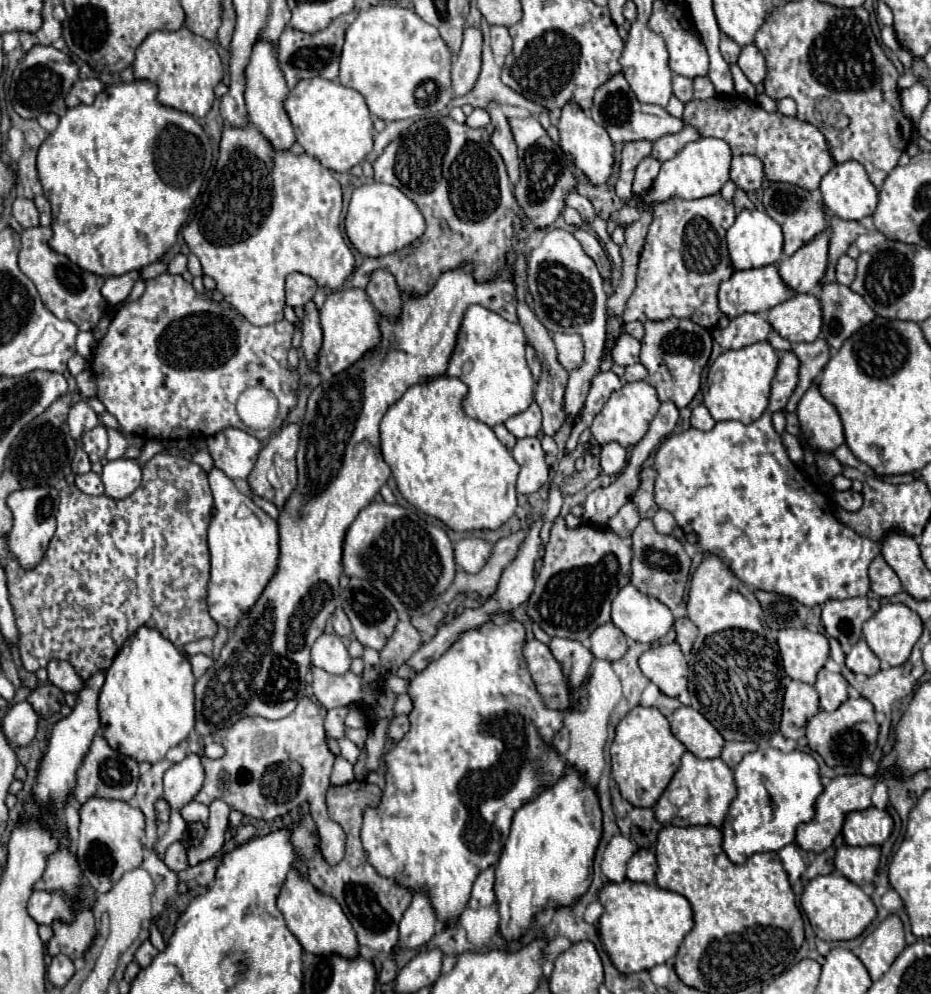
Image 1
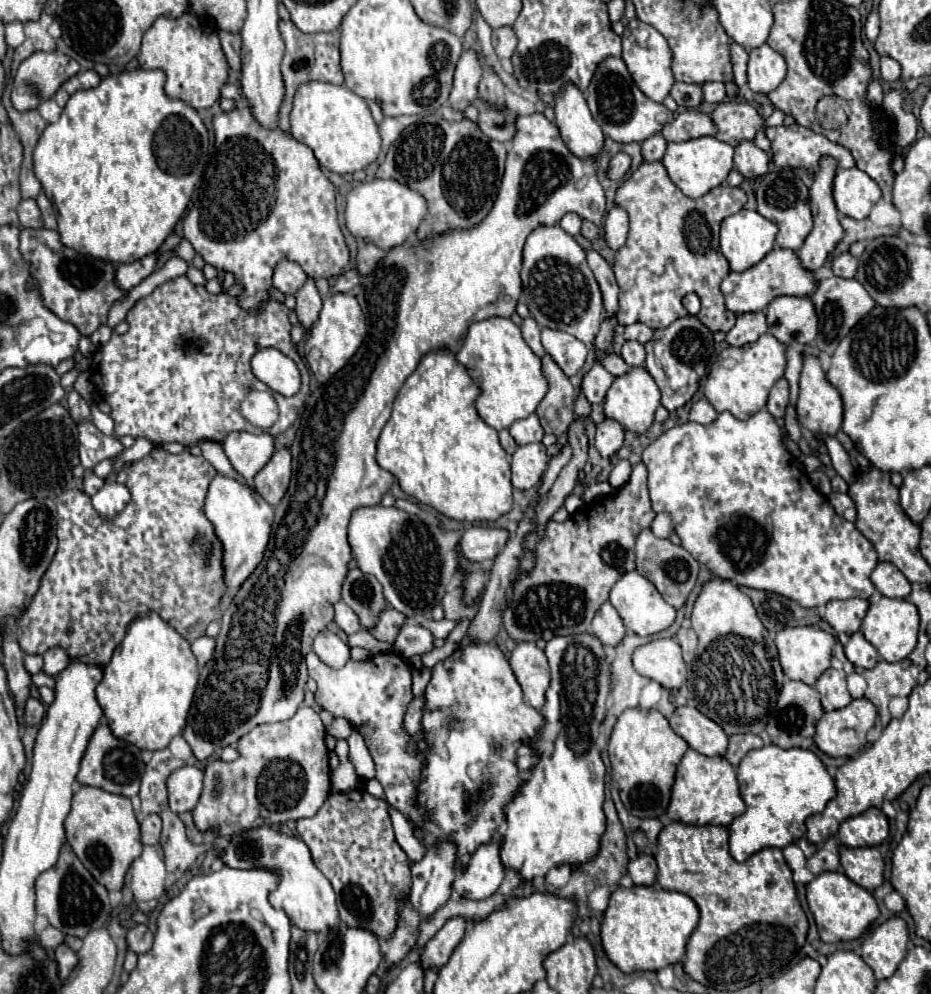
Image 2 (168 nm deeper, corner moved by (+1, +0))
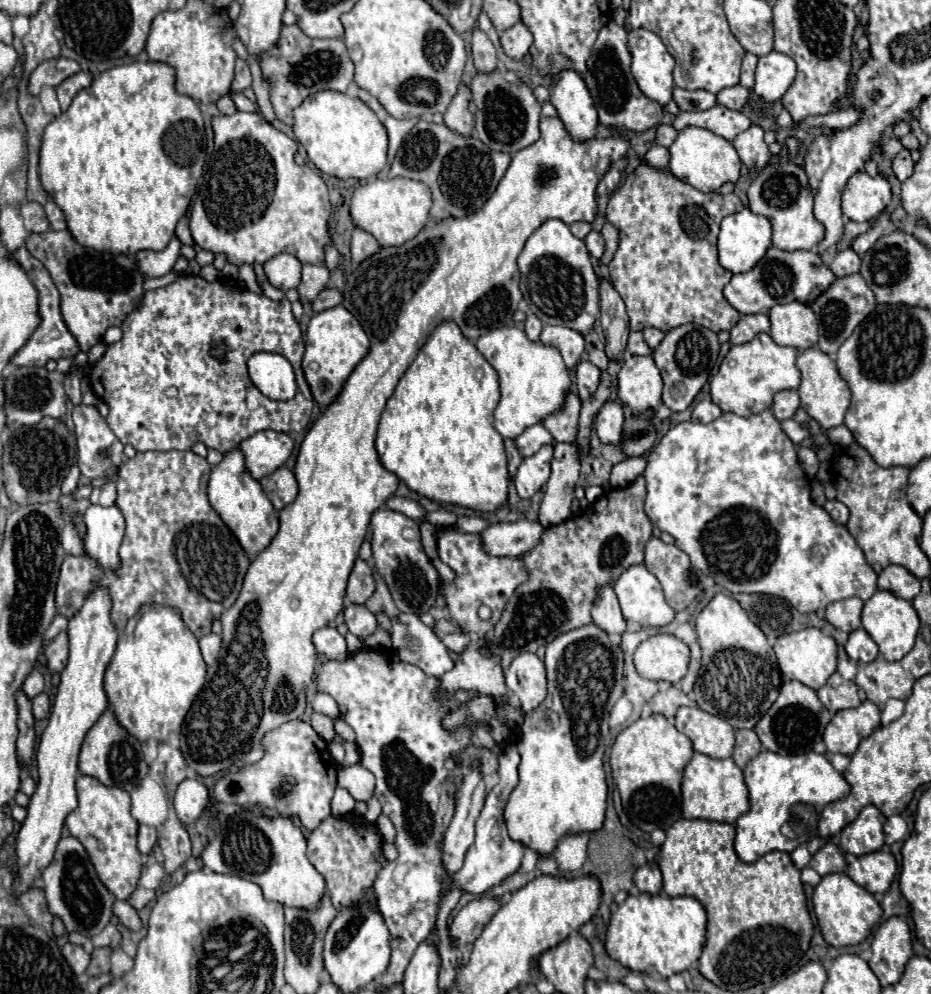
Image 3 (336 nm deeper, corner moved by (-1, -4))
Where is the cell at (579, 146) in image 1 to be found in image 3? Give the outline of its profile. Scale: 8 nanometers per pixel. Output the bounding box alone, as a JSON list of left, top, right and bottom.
[550,71,598,143]

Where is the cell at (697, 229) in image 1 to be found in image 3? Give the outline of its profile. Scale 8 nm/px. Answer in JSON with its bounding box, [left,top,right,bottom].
[606,161,744,333]

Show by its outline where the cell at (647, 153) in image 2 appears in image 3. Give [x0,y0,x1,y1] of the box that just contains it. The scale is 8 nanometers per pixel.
[656,125,676,147]

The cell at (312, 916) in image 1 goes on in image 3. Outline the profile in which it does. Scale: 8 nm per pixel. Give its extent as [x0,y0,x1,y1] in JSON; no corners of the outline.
[202,813,326,911]

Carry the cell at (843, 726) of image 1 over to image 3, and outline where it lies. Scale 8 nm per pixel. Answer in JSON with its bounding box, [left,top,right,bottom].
[826,701,880,755]

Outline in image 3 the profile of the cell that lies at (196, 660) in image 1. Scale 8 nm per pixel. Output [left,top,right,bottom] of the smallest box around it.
[200,633,222,665]

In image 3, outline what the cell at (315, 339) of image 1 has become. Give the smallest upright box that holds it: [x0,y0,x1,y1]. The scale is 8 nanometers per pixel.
[298,265,330,305]

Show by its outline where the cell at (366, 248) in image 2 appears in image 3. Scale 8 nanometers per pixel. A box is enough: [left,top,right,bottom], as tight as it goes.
[350,227,380,265]

